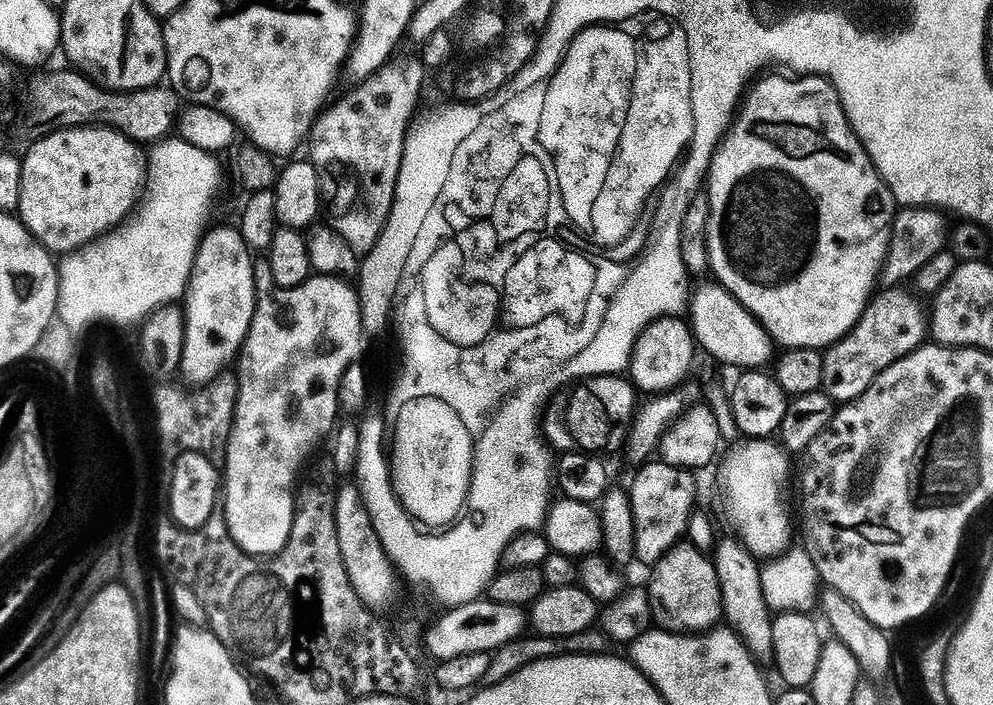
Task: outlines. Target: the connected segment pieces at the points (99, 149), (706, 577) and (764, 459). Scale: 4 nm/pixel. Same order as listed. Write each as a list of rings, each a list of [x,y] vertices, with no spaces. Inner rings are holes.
[[[112,126],[67,128],[61,132],[50,134],[41,140],[37,140],[35,144],[31,145],[25,151],[28,153],[23,153],[22,156],[22,198],[20,199],[18,216],[24,227],[32,233],[36,243],[44,245],[53,254],[67,254],[69,252],[77,252],[79,248],[84,248],[86,245],[99,240],[104,233],[111,232],[112,229],[119,227],[132,214],[138,199],[141,197],[142,189],[146,184],[146,164],[141,155],[139,158],[137,151],[139,151],[137,145]]]
[[[681,542],[651,569],[652,581],[648,584],[646,595],[652,605],[652,620],[663,631],[677,634],[708,634],[724,620],[724,603],[722,590],[718,582],[715,563],[705,553],[696,549],[690,542]]]
[[[748,438],[743,442],[745,444],[738,445],[728,457],[725,455],[719,461],[716,500],[720,503],[721,514],[737,532],[735,535],[739,542],[753,556],[780,558],[793,543],[792,516],[788,513],[788,496],[784,493],[784,487],[788,484],[789,453],[779,443],[768,438]]]

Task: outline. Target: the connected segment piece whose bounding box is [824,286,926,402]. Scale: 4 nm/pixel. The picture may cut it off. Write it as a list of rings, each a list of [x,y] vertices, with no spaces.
[[[889,287],[881,291],[864,309],[860,323],[827,353],[824,388],[833,400],[855,402],[887,368],[925,343],[926,312],[906,288]]]

